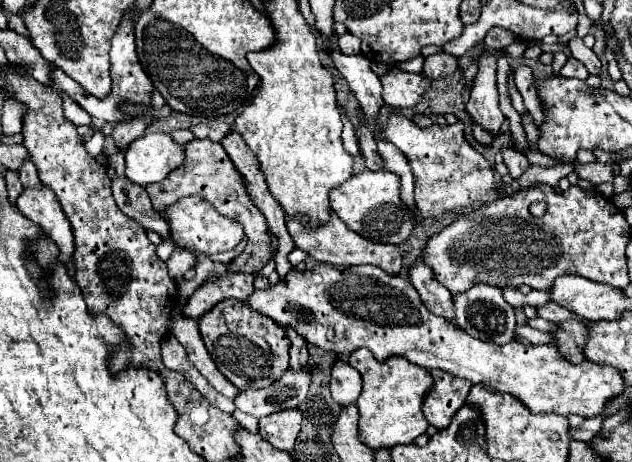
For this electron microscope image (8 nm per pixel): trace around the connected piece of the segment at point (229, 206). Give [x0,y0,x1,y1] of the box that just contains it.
[147,139,271,297]

